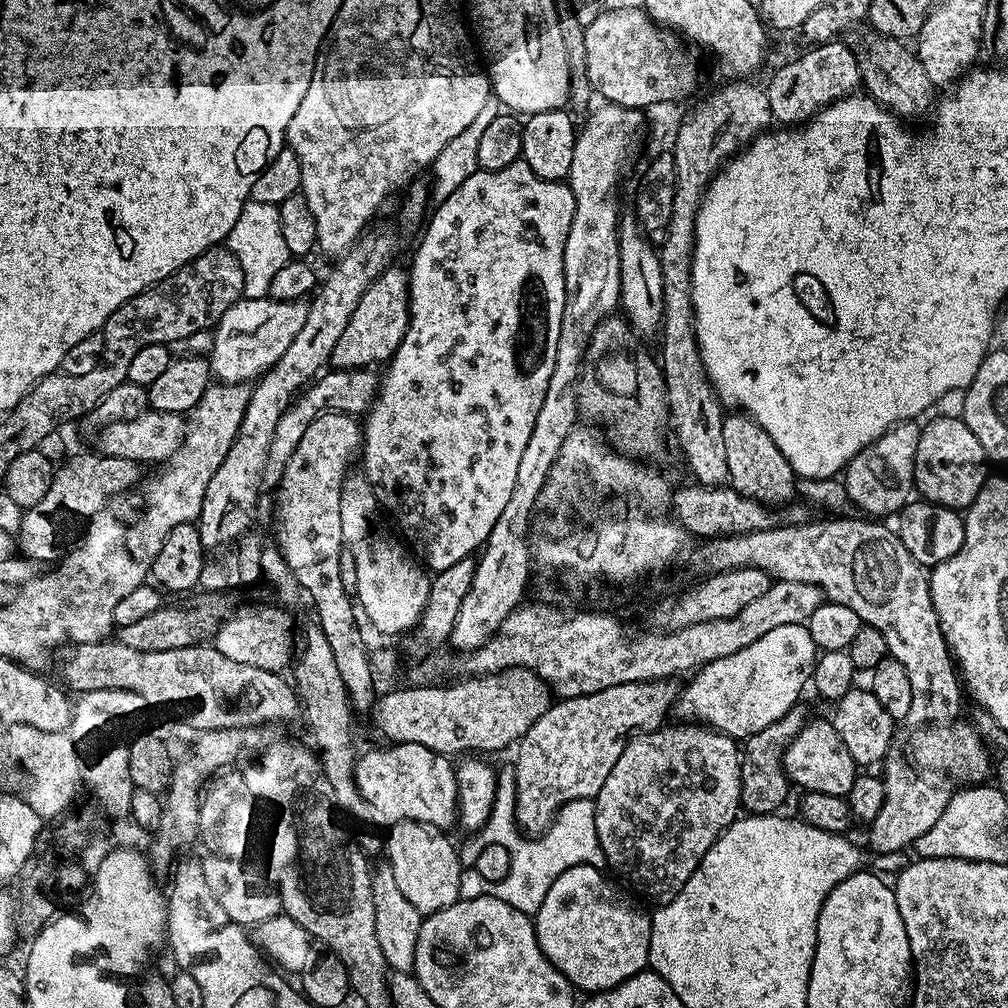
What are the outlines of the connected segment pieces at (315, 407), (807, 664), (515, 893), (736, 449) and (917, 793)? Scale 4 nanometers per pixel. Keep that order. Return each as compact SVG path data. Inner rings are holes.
M338 368L328 370L312 381L297 395L292 404L278 420L278 430L274 432L271 443L268 465L264 471L264 488L275 489L284 477L284 467L290 462L294 450L298 450L298 442L302 442L302 434L310 430L310 422L327 412L341 412L347 416L363 417L376 401L376 393L380 390L381 377L375 376L372 368Z
M807 624L778 626L762 634L758 642L750 642L750 646L738 650L738 654L718 658L699 669L691 677L693 680L683 685L674 705L675 715L680 715L684 722L703 722L743 742L801 703L800 687L809 683L817 655Z
M511 767L499 769L496 778L496 797L492 813L478 833L479 843L501 844L510 850L510 874L500 884L491 885L491 895L502 898L518 910L535 914L543 904L547 891L564 871L579 864L603 865L605 858L595 829L595 799L570 801L562 805L552 825L535 838L522 834L515 818L515 774Z
M747 414L724 417L722 434L726 437L726 464L730 466L729 485L744 497L754 498L769 506L784 504L795 498L798 477L790 462L778 450L774 438Z
M892 754L882 764L886 802L882 804L882 810L878 810L878 818L870 821L869 828L872 829L868 832L868 840L876 852L900 852L903 848L911 849L916 840L922 838L922 834L926 834L926 830L930 830L934 822L938 822L942 810L946 810L949 789L946 790L942 785L927 780L932 778L918 774L917 769L905 757L904 760Z

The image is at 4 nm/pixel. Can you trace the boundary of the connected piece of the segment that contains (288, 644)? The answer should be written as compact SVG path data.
M244 608L234 613L225 624L223 621L217 627L214 647L226 654L226 658L234 658L234 662L283 673L284 667L293 663L294 648L292 652L292 616L283 612L288 610L280 608Z

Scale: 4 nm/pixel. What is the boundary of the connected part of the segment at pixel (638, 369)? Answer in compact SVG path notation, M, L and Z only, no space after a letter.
M623 315L605 316L596 327L580 381L576 384L576 406L581 417L593 420L602 429L607 443L637 462L656 462L668 448L670 413L668 390L660 361L646 349L636 349L637 333Z

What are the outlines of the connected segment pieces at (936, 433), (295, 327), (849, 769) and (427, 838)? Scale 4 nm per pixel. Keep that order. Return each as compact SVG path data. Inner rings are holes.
M940 416L921 427L918 454L914 454L914 488L923 499L957 510L967 509L982 490L986 457L978 438L970 434L963 419Z
M241 298L222 314L212 340L212 374L226 384L248 384L260 378L286 354L286 346L294 342L298 330L306 323L308 300L246 300Z
M809 719L800 733L792 739L784 752L784 769L789 781L804 792L821 792L848 797L858 775L858 765L850 758L846 742L842 742L838 730L834 730L831 719Z
M401 820L389 827L388 838L384 840L386 862L394 871L398 890L409 899L410 904L422 916L436 913L461 897L462 866L451 842L427 825L415 820Z

